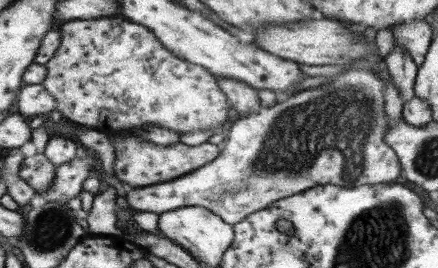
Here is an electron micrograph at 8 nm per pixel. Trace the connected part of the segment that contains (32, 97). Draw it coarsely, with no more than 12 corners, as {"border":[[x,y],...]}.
{"border":[[44,83],[27,85],[16,112],[42,115],[58,101]]}

